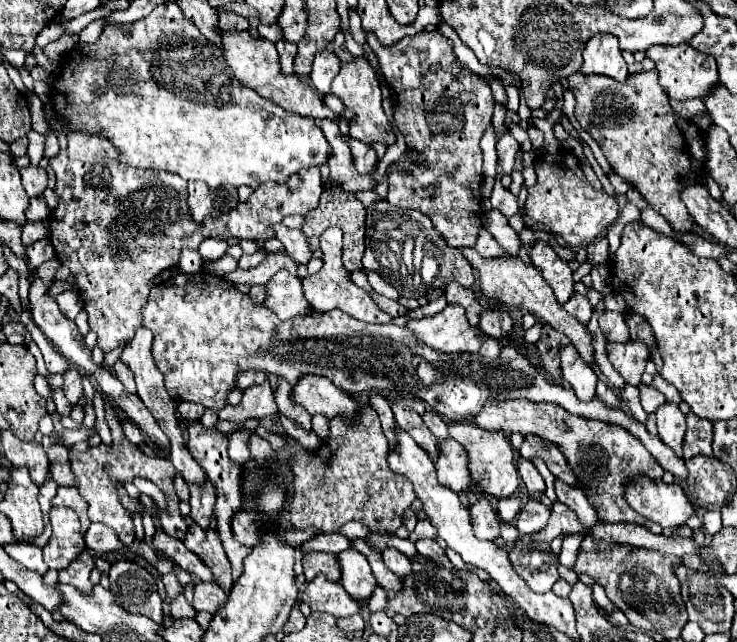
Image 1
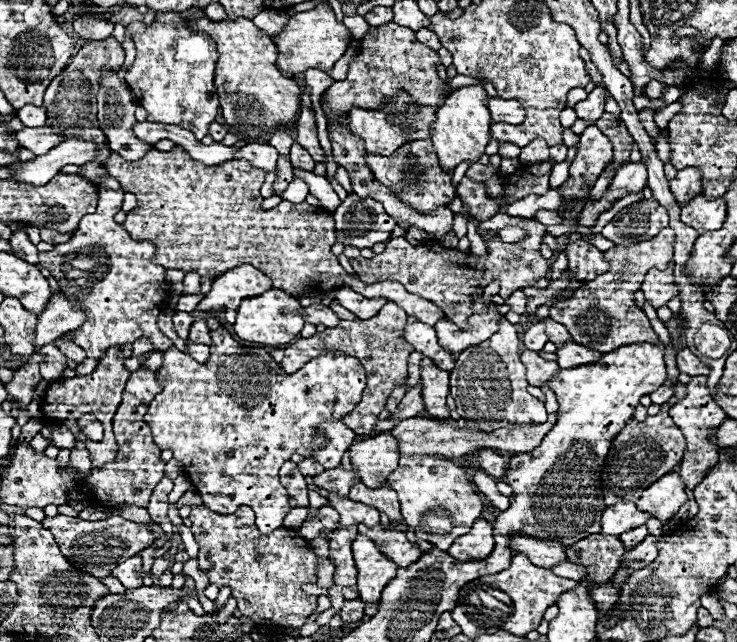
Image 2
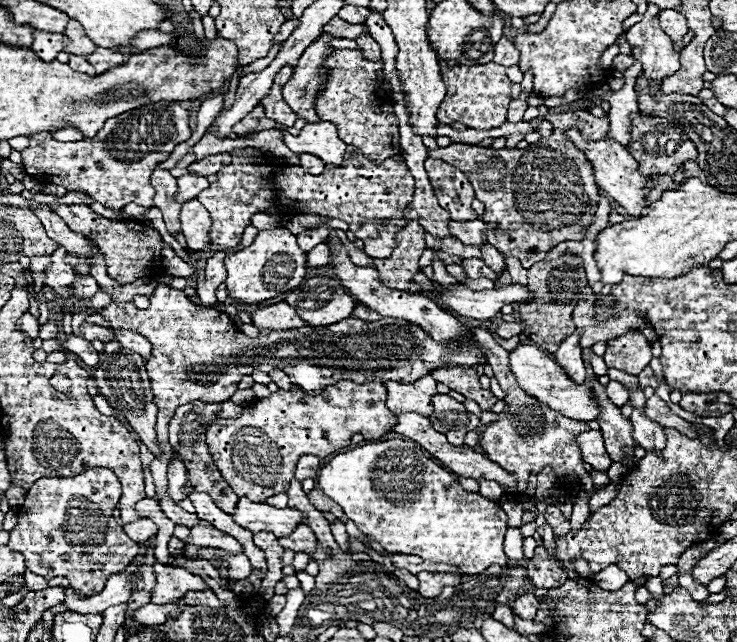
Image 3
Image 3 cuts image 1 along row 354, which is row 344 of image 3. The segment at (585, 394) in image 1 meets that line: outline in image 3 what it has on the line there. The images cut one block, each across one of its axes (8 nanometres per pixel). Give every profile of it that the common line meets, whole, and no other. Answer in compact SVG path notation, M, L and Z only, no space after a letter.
M582 332L570 334L566 340L562 340L558 352L556 352L556 362L566 370L566 374L576 382L582 384L586 382L586 366L582 360L582 348L578 344Z

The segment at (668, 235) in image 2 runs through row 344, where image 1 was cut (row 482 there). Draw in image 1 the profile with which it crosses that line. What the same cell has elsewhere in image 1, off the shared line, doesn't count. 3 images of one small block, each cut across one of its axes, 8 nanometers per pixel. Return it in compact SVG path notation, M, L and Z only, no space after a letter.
M494 396L486 400L482 412L474 418L474 426L488 432L520 432L522 436L534 434L544 440L552 440L562 448L570 468L574 468L574 474L582 480L582 484L586 484L586 488L598 488L598 496L586 496L594 500L594 506L598 508L598 516L602 516L602 520L632 524L636 522L644 524L652 532L662 532L658 524L650 524L646 518L640 518L624 500L624 484L628 480L640 474L650 476L652 480L660 480L664 474L662 466L650 456L650 452L646 452L642 444L638 444L638 440L634 440L634 436L630 436L630 432L626 432L624 428L570 414L558 404L532 400L496 400Z

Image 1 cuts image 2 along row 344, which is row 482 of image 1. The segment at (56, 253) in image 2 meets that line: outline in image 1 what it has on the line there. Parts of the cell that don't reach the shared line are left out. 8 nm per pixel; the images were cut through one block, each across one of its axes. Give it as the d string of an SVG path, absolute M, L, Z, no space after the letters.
M106 402L106 420L108 420L108 426L112 428L112 436L114 436L114 444L112 446L96 446L96 448L90 448L88 452L84 454L78 454L80 460L72 460L72 472L76 474L76 480L78 480L78 492L80 496L86 500L88 504L88 518L92 522L102 522L110 528L116 530L118 538L124 540L124 544L132 544L136 534L134 534L134 526L132 526L132 518L126 516L126 510L122 508L120 500L118 500L118 486L122 486L126 480L134 480L136 476L142 476L142 478L148 478L152 480L160 490L168 492L168 504L170 504L170 512L160 512L160 526L164 528L164 532L172 538L178 538L178 540L184 540L186 538L186 522L184 518L180 516L178 512L178 496L174 492L174 486L172 486L172 480L176 476L176 470L174 466L170 464L168 458L152 458L152 456L146 456L138 446L130 444L126 440L126 436L122 436L122 428L120 428L120 420L118 420L118 414L114 410L114 406L110 402Z

